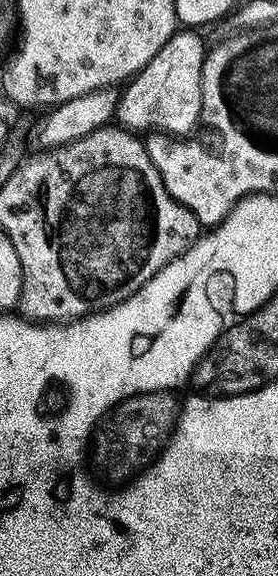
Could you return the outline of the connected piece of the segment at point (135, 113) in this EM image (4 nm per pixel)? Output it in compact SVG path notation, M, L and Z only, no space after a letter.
M195 28L176 29L165 48L122 87L123 95L115 106L118 125L132 132L162 132L172 136L190 135L200 125L205 45L199 34L202 33Z

